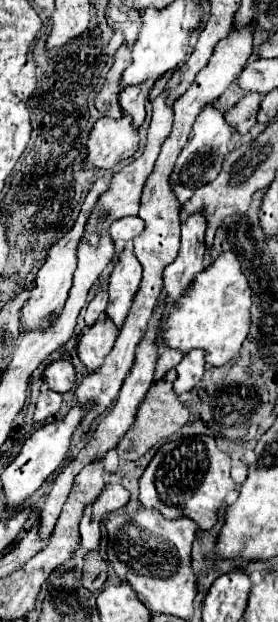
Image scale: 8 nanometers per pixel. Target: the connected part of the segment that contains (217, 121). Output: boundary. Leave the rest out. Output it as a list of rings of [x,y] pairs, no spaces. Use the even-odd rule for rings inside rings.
[[[208,105],[202,109],[202,113],[198,115],[198,119],[192,127],[188,143],[182,149],[182,153],[178,155],[176,167],[172,171],[172,189],[180,203],[188,201],[198,187],[204,187],[206,183],[216,179],[216,175],[220,175],[220,167],[224,165],[224,159],[228,157],[234,135],[236,135],[236,127],[232,127],[224,119],[224,111],[216,109],[214,105]]]

